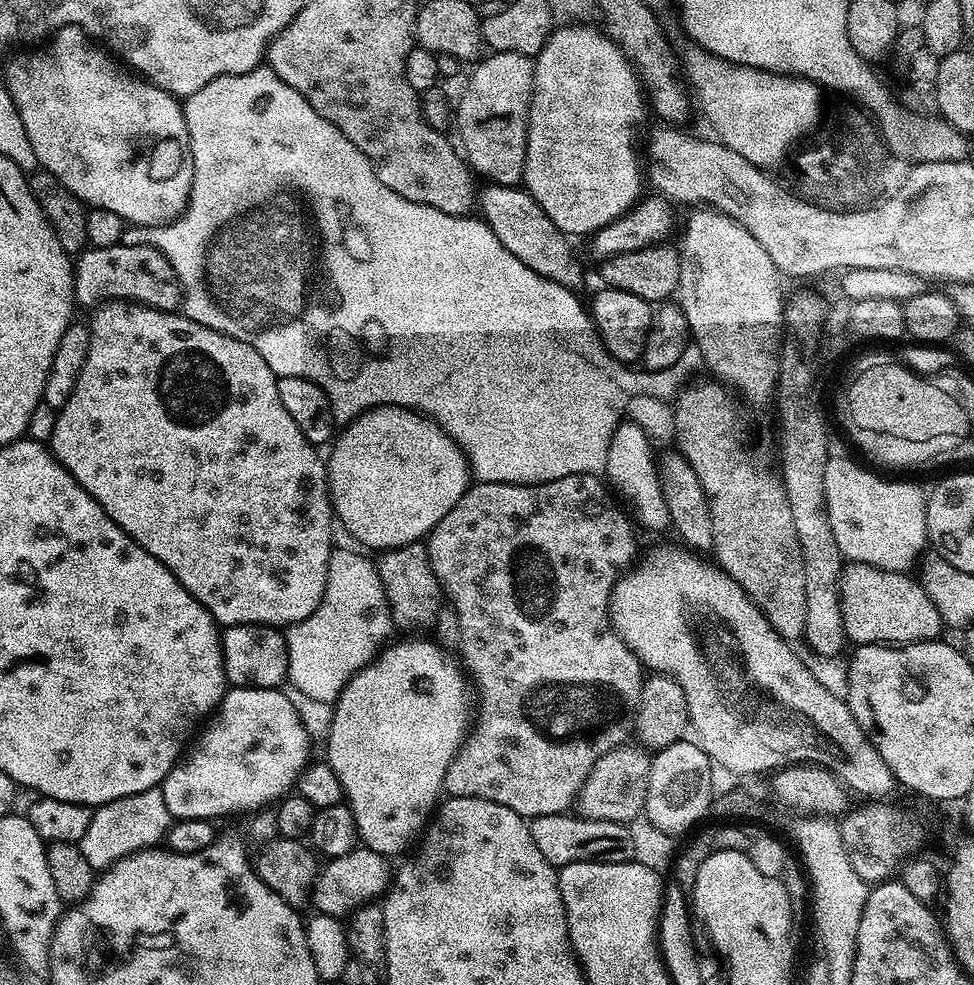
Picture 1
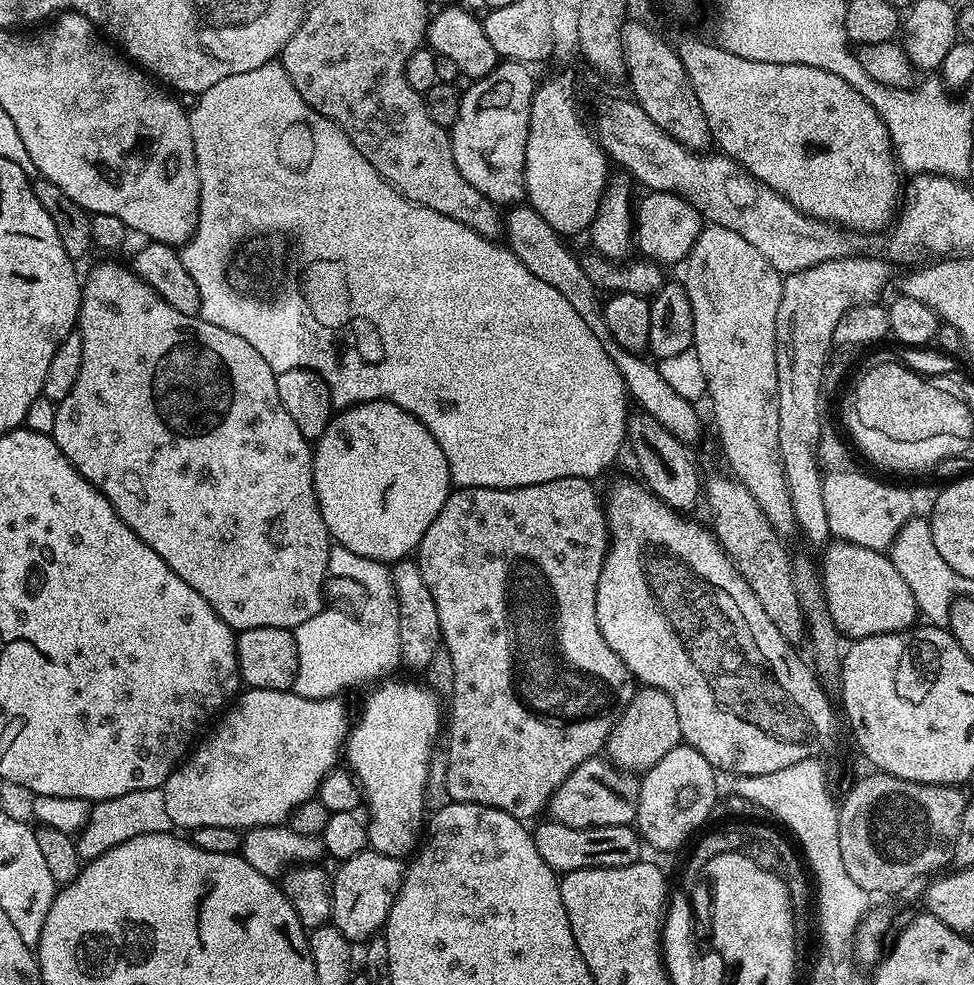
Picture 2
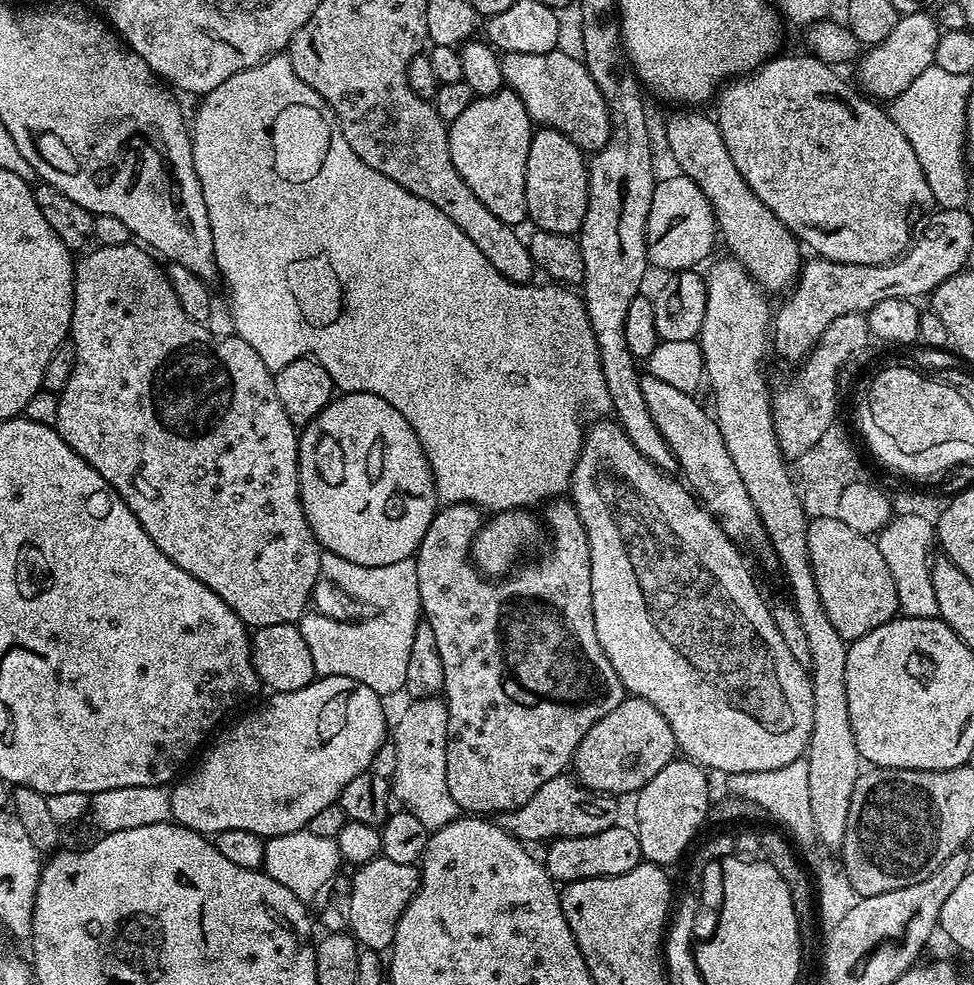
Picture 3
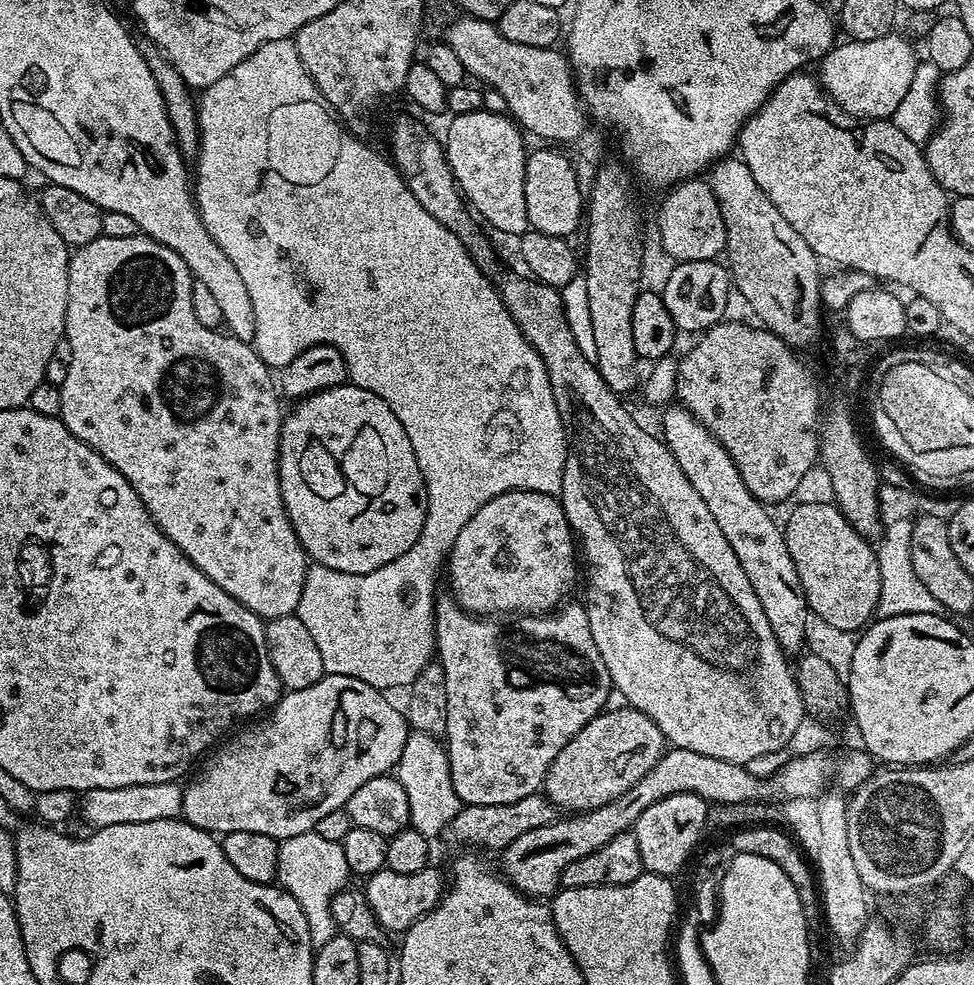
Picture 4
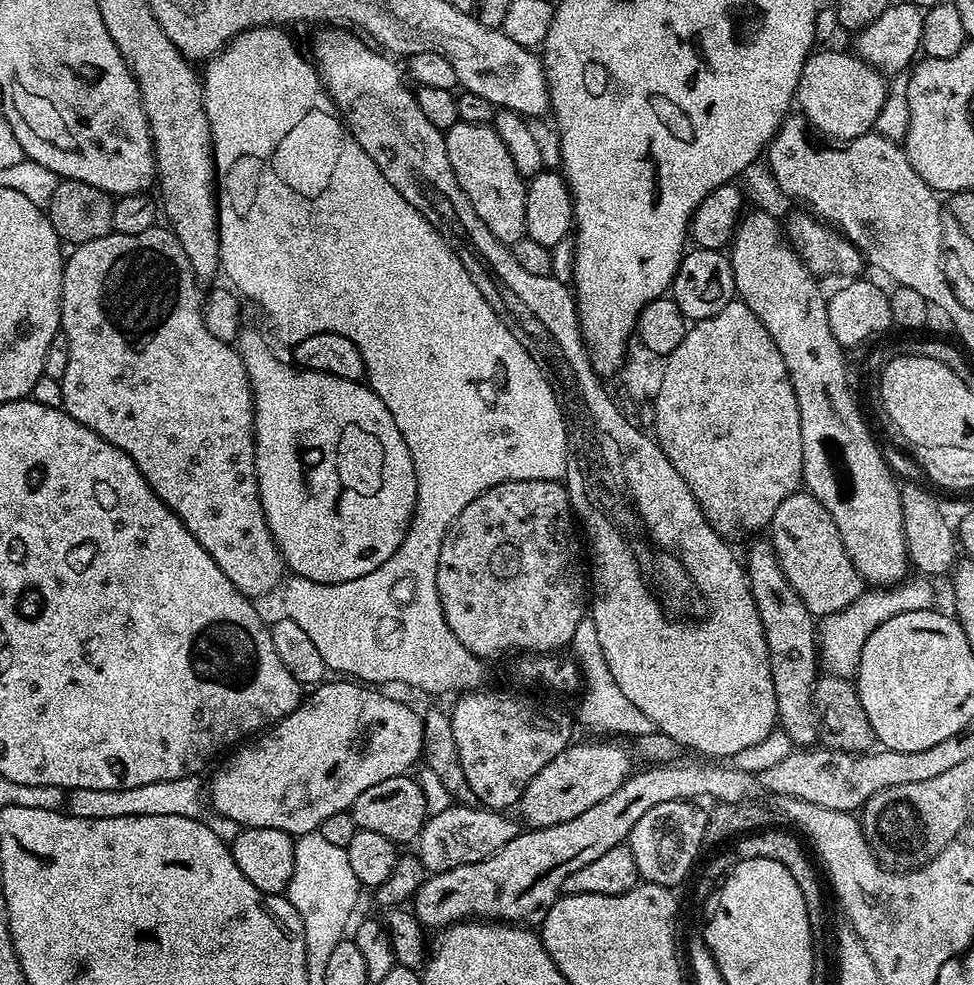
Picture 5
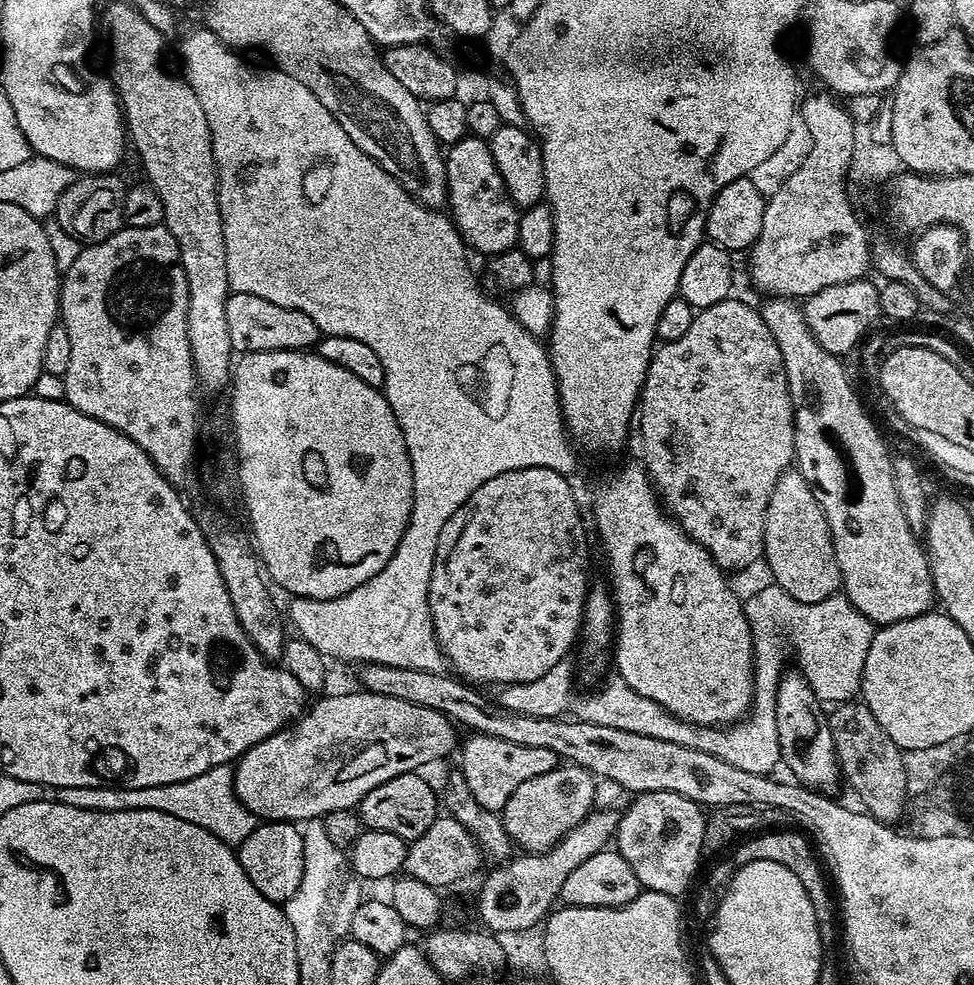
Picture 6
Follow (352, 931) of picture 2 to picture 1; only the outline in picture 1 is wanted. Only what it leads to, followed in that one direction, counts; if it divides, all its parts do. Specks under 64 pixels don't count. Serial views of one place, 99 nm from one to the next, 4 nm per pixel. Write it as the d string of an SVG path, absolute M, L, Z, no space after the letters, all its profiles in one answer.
M357 846L350 854L333 856L325 864L328 865L319 869L311 898L311 903L317 904L320 907L317 909L325 916L348 918L357 909L379 901L389 891L394 876L393 869L388 869L389 861L385 856L363 846Z

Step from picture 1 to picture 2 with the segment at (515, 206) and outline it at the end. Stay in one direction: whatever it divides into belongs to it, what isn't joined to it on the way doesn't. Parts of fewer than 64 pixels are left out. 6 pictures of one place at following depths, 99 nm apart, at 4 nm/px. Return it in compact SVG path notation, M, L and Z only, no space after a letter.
M516 206L509 212L512 213L509 216L507 213L506 216L507 247L511 248L518 258L518 262L522 262L522 266L526 266L526 270L530 270L530 274L534 274L534 278L542 278L542 282L554 286L554 290L558 290L558 294L562 294L562 298L566 298L566 302L570 302L570 306L574 306L574 310L578 310L582 322L586 322L586 326L590 326L590 330L594 330L594 338L598 338L598 342L602 342L602 350L606 350L606 354L610 354L610 362L614 362L614 366L618 366L618 374L622 374L625 393L631 399L633 396L640 403L637 405L643 412L650 414L658 422L662 422L662 426L666 426L666 430L670 430L670 434L674 434L685 442L693 442L692 440L698 439L700 416L696 413L697 405L693 401L682 398L682 394L678 394L678 390L674 390L674 386L670 386L670 382L666 382L666 378L662 378L659 367L651 359L635 352L628 352L622 346L618 346L618 342L614 342L614 338L610 334L610 326L606 326L601 293L595 282L586 274L583 263L578 258L576 260L575 256L564 246L565 241L560 233L555 232L550 226L550 222L546 222L546 218L542 218L542 214L538 214L531 206Z

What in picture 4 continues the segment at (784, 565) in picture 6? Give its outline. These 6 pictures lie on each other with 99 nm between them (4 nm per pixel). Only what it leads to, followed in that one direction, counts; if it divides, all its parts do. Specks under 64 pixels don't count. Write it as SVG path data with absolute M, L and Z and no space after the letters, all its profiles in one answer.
M812 500L809 504L800 504L788 516L788 521L783 521L784 537L786 538L786 550L790 550L790 558L794 558L794 567L798 569L798 578L802 582L802 590L806 594L806 602L808 603L808 611L813 617L816 616L824 624L829 624L836 632L853 632L859 633L876 616L876 607L878 606L878 594L882 590L882 578L878 570L878 558L876 557L876 549L865 537L861 536L858 530L854 530L854 526L850 526L850 522L840 513L840 509L835 503L819 504L818 501Z

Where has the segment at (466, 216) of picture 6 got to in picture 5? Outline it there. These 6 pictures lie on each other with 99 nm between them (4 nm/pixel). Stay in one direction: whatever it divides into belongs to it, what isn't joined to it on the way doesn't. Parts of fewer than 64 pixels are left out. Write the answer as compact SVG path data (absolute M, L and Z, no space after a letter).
M456 123L444 132L446 154L454 166L454 178L468 195L478 218L486 222L486 230L503 244L511 246L526 236L526 180L510 158L506 144L498 138L495 128L487 124Z

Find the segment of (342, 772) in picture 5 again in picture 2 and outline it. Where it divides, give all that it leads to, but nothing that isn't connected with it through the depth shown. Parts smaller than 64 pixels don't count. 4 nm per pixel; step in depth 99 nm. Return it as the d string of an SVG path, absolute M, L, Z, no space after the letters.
M248 688L227 709L228 716L219 717L220 725L204 741L201 739L195 745L191 755L168 775L167 782L162 785L166 810L173 825L187 830L202 826L230 826L247 830L271 824L283 825L294 808L319 793L321 782L337 767L336 759L339 756L341 759L342 749L350 736L350 722L348 724L342 701L334 696L311 700L291 690L279 692Z

